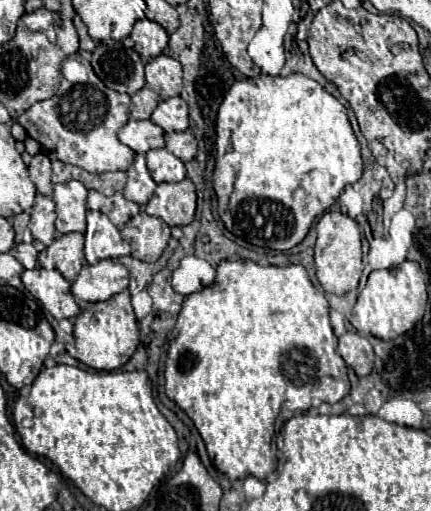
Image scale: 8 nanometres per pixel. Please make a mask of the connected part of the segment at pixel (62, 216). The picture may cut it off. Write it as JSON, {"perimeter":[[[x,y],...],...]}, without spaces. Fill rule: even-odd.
{"perimeter":[[[69,180],[65,184],[55,184],[53,192],[57,222],[55,228],[61,234],[85,232],[85,212],[87,212],[87,188],[79,180]]]}

